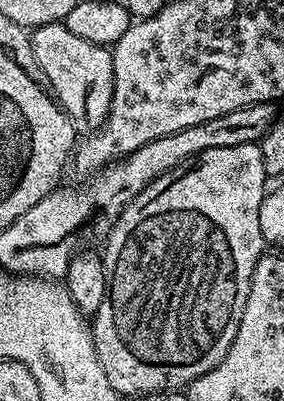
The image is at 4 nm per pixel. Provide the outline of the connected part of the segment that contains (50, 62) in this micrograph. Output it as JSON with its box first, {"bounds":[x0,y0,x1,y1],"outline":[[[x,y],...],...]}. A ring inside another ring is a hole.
{"bounds":[30,23,112,127],"outline":[[[63,23],[35,26],[30,40],[36,69],[42,74],[52,96],[60,102],[61,109],[73,119],[85,117],[92,127],[106,120],[112,106],[111,52],[103,45],[78,39],[78,35]]]}

